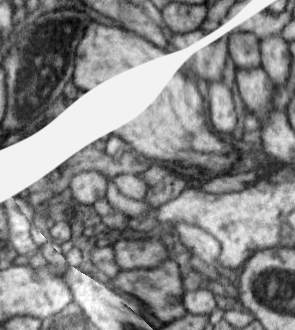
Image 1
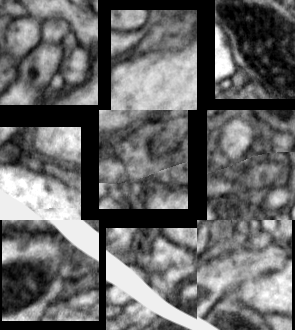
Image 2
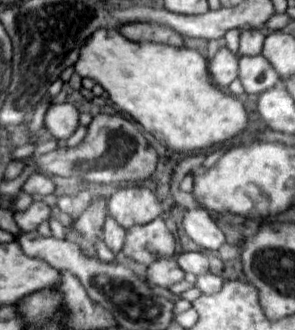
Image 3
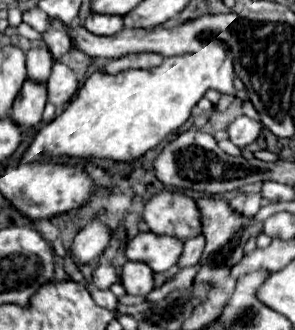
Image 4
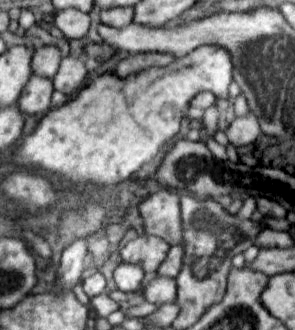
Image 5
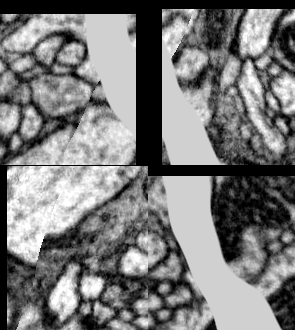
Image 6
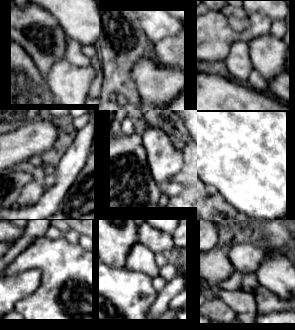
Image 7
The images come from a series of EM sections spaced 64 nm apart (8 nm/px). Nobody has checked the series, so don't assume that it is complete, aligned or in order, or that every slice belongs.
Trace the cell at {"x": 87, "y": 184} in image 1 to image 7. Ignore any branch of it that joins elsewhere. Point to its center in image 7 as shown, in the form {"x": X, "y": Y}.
{"x": 69, "y": 85}

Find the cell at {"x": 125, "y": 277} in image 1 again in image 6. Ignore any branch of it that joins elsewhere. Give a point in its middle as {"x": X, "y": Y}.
{"x": 151, "y": 248}

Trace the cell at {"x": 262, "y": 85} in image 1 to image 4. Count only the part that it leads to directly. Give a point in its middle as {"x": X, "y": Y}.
{"x": 29, "y": 109}

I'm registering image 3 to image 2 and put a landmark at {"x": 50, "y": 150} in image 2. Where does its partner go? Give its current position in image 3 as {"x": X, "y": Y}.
{"x": 219, "y": 129}

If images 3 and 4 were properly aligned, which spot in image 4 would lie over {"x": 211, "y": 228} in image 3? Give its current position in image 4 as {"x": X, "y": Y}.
{"x": 86, "y": 234}

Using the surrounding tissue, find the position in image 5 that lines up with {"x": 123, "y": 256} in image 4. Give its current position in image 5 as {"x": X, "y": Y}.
{"x": 116, "y": 262}

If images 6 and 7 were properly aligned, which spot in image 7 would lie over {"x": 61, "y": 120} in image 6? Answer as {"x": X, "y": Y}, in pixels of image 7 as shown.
{"x": 206, "y": 59}

